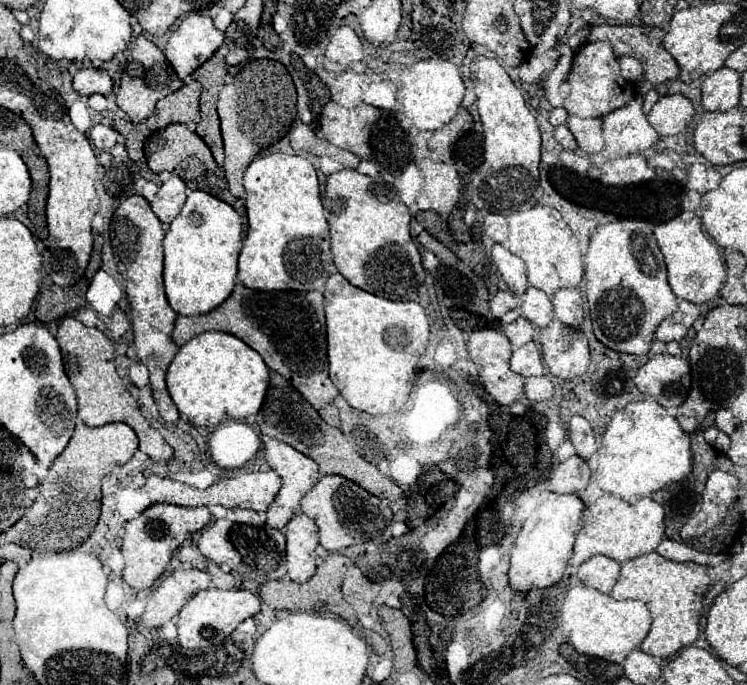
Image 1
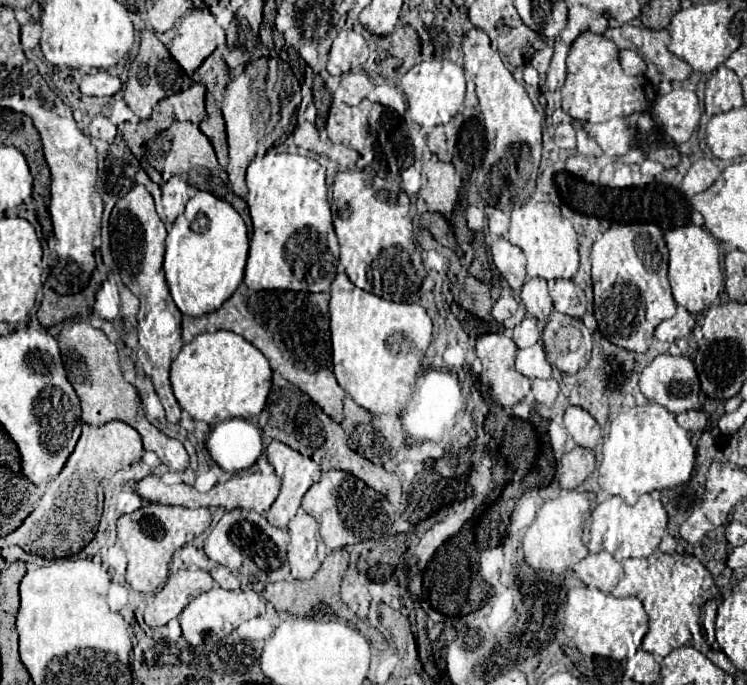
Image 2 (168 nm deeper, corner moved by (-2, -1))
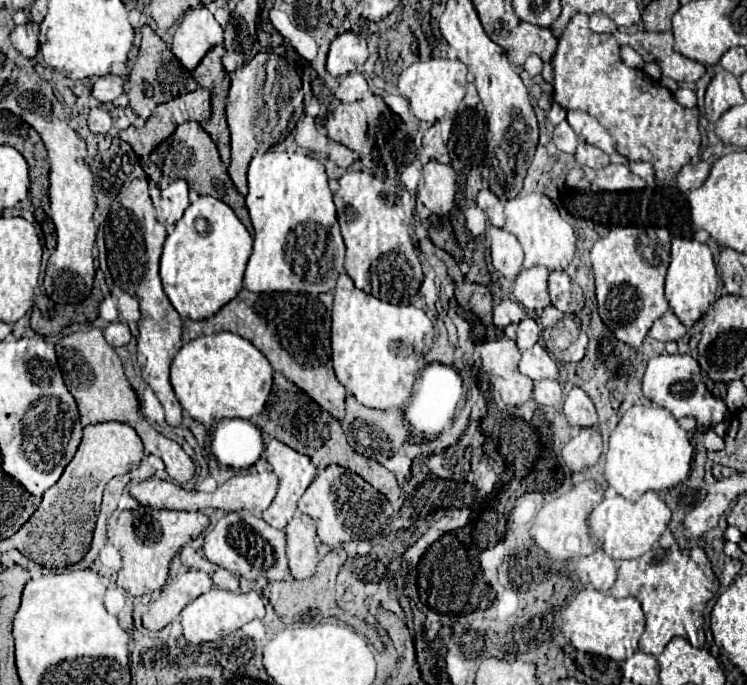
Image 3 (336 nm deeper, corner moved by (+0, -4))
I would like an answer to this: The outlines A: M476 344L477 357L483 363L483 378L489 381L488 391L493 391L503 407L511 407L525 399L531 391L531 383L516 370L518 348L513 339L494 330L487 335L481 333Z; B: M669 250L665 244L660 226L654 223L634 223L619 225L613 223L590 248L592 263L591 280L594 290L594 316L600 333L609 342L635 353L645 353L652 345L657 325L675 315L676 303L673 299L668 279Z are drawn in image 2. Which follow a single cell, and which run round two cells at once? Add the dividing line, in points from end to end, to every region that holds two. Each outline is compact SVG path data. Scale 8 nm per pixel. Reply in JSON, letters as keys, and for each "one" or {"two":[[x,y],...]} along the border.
{"A":"one","B":"one"}

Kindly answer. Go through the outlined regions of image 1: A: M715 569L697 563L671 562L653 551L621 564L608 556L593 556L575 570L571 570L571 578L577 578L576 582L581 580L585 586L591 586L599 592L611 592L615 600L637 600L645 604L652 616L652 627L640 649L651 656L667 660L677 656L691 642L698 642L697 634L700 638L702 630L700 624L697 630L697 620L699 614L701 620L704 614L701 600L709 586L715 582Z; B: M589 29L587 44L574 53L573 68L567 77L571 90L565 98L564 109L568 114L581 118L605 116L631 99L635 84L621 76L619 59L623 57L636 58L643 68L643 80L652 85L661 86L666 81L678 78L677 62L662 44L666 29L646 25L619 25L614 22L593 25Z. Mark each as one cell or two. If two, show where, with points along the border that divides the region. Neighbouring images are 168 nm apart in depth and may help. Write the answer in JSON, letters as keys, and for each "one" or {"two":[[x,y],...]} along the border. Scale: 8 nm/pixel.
{"A":{"two":[[619,564],[618,578],[611,592]]},"B":{"two":[[587,43],[597,41],[607,43],[618,59]]}}

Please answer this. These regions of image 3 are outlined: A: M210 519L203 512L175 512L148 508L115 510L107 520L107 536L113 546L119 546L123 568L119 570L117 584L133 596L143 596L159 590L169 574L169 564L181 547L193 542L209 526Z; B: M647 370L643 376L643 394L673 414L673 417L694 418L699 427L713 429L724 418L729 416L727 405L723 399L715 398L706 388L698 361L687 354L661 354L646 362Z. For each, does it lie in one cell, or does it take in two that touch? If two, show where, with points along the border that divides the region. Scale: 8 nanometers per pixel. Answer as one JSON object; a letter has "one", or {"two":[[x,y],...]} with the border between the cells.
{"A":"one","B":"one"}

